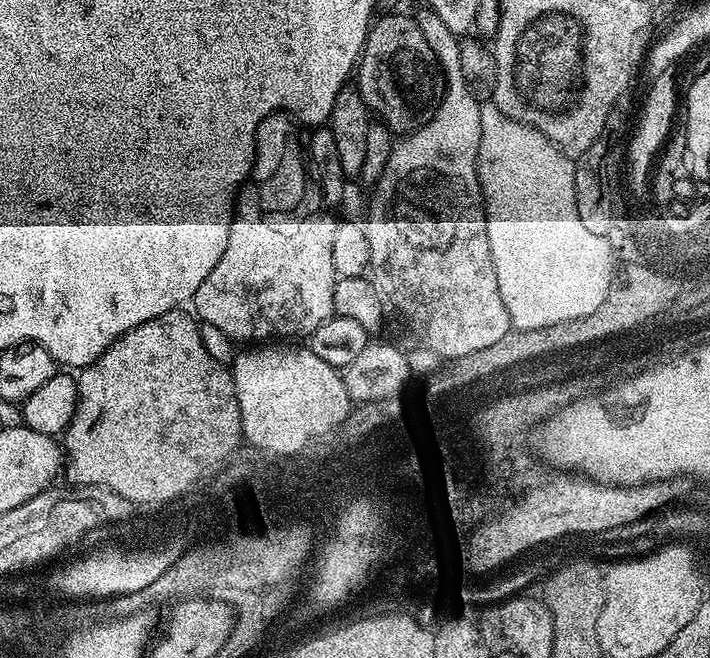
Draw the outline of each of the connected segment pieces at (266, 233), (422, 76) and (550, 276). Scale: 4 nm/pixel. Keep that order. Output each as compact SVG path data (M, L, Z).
M304 216L301 220L288 218L288 228L281 226L281 228L269 229L266 224L232 224L230 226L230 234L226 238L226 250L222 250L222 258L218 258L218 266L214 266L214 270L210 270L210 274L206 274L206 282L202 282L202 286L198 286L198 290L191 298L191 307L196 307L197 313L195 312L195 315L201 321L214 326L215 329L222 330L223 334L228 336L233 342L239 342L239 340L268 342L273 339L271 336L296 336L299 332L307 334L318 330L318 326L322 326L322 322L326 322L334 315L332 311L334 306L334 286L338 277L332 268L330 250L334 246L336 225L337 221L335 219L331 220L328 216Z
M384 14L373 19L358 61L358 77L360 76L358 91L369 113L380 112L379 119L387 124L389 132L407 134L421 128L434 114L434 110L440 105L440 99L444 96L445 82L440 64L434 58L434 50L430 50L426 38L422 38L422 30L415 19L411 15L396 15Z
M491 102L480 105L482 114L482 138L478 146L478 178L480 190L484 194L484 212L488 215L488 237L490 238L490 254L494 258L494 270L498 274L498 290L502 294L502 302L506 302L506 314L510 314L512 328L522 330L538 330L542 326L554 326L558 322L570 322L578 318L586 318L590 312L603 299L605 288L608 285L608 248L596 236L588 235L581 227L578 216L578 206L572 196L576 193L576 164L563 152L557 150L548 139L538 130L526 126L522 122L514 122L514 118L506 118L502 110L498 110Z

